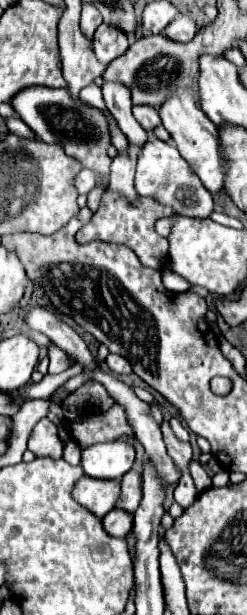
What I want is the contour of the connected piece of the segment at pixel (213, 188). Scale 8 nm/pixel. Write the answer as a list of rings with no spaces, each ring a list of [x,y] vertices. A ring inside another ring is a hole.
[[[180,88],[172,100],[166,100],[158,108],[162,126],[168,130],[170,138],[174,140],[178,152],[182,158],[192,166],[192,170],[198,174],[202,184],[212,192],[218,194],[224,190],[224,166],[222,166],[222,156],[218,152],[218,128],[212,124],[212,120],[196,106],[196,94],[188,92],[188,88]]]

